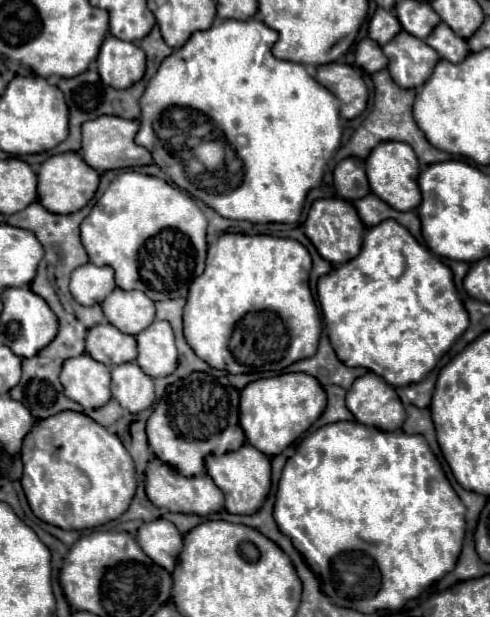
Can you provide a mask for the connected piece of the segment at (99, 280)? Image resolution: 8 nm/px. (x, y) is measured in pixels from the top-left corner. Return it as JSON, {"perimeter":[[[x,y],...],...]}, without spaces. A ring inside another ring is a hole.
{"perimeter":[[[88,262],[78,266],[70,278],[70,292],[84,306],[104,302],[114,288],[114,270],[110,270],[110,266],[94,266]]]}

